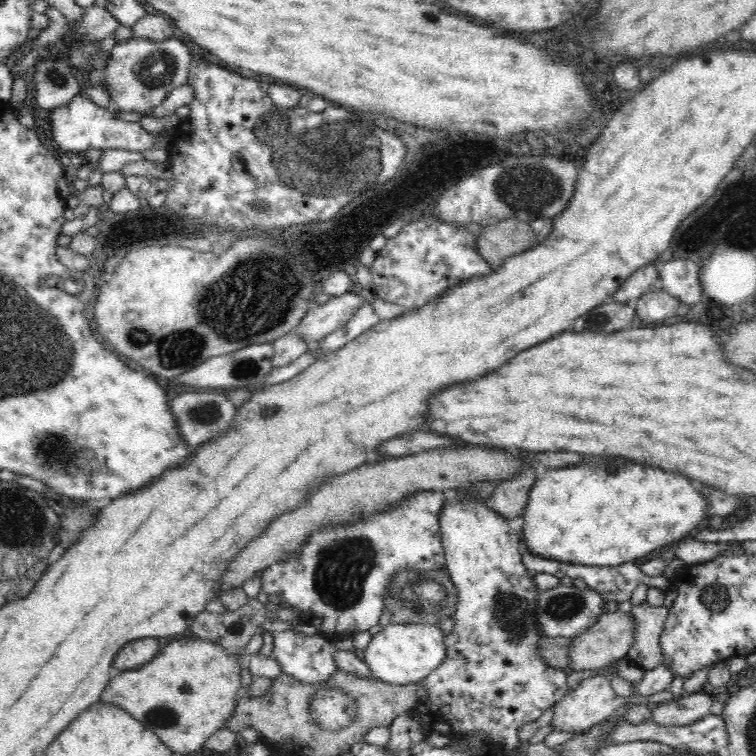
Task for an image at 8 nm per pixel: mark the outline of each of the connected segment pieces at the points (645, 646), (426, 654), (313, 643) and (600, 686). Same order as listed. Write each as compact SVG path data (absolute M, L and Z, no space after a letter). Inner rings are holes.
M646 602L633 606L631 613L635 620L634 642L625 656L628 662L640 668L652 670L664 662L660 647L660 634L669 615L663 606L649 606Z
M396 623L388 624L376 633L368 648L360 655L368 663L374 678L389 685L406 685L420 682L436 670L446 658L446 643L438 624Z
M292 629L273 633L273 657L280 661L281 672L294 677L304 684L326 682L332 674L340 669L334 661L336 645L322 634L309 636Z
M595 675L580 681L576 688L570 689L566 696L563 696L553 708L554 714L551 724L554 730L586 732L592 726L598 725L603 720L608 719L609 716L612 716L617 708L626 705L627 702L624 697L616 695L610 684L612 684L610 677Z

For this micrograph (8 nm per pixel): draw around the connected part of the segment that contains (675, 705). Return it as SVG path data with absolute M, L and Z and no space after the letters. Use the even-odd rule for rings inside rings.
M704 692L683 694L673 700L660 703L652 711L650 721L662 726L686 726L710 714L713 696Z

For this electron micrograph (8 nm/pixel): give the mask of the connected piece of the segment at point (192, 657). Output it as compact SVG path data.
M196 636L174 640L144 666L112 677L99 702L119 706L131 714L172 752L194 752L233 716L242 662L234 650Z

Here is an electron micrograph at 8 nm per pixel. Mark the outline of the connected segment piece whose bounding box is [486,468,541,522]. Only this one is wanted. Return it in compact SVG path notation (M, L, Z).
M526 468L524 472L516 474L514 478L506 479L499 483L494 494L488 498L486 505L500 513L506 521L522 516L530 489L539 478L541 472L534 468Z

